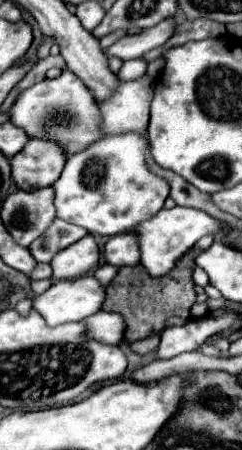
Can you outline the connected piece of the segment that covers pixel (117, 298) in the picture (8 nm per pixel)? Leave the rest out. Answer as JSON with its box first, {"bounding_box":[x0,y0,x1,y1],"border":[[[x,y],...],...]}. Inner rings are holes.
{"bounding_box":[103,251,197,343],"border":[[[197,251],[185,253],[173,271],[161,277],[151,277],[141,265],[135,267],[119,267],[117,277],[113,283],[107,287],[107,297],[103,301],[105,311],[119,313],[125,319],[125,343],[135,343],[145,337],[151,337],[155,333],[161,333],[165,327],[165,321],[169,317],[181,317],[189,319],[189,309],[195,303],[195,285],[191,279],[191,273],[195,269],[195,259]]]}

